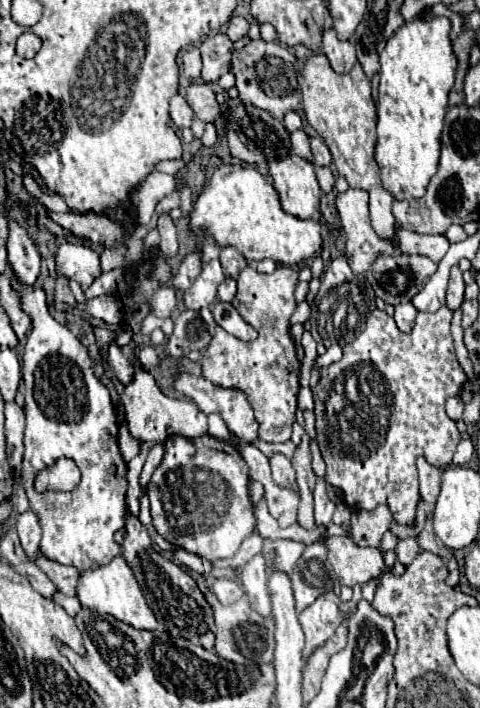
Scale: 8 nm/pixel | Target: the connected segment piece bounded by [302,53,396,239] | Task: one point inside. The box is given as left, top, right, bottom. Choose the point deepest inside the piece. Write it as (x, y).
(339, 106)

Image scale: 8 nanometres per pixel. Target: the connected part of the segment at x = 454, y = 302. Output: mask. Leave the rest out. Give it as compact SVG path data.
M454 265L450 271L450 287L448 287L448 295L446 295L446 305L454 311L462 305L464 301L464 279L462 279L462 271Z

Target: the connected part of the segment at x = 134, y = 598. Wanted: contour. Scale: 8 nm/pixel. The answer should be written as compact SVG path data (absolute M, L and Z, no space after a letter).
M122 555L114 557L106 567L98 567L94 571L82 571L78 581L78 599L82 607L94 609L100 615L112 615L114 619L132 625L134 629L158 629L158 621L152 613L152 609L146 605L146 599L142 595L142 589L138 587L134 573L130 571L128 563Z

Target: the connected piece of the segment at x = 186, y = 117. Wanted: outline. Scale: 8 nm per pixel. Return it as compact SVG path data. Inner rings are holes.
M174 95L170 99L170 117L178 127L190 127L194 111L190 109L190 105L186 103L186 99L182 95Z

